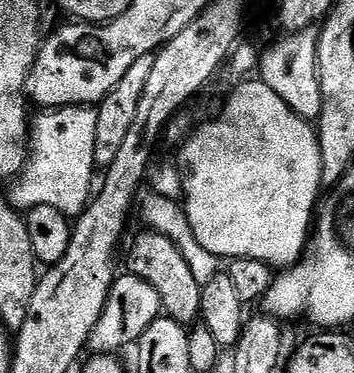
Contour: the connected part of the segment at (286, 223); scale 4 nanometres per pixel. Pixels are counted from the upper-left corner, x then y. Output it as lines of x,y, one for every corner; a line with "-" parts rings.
253,79
245,85
240,85
228,97
228,102
224,105
224,110
213,119
209,125
204,125
200,130
193,132
179,146
180,149
180,170
179,176
182,178
182,206
184,213
189,219
193,235
197,237
198,243
213,253
219,259
235,259
237,257
249,257
258,261
264,261
273,267
291,267
300,260
305,252
306,244
310,239
310,226
314,221
314,210
321,200
322,192
322,155
320,154
320,138
317,130
312,129
305,118
299,117
294,110
286,107
270,87
266,87
263,81

